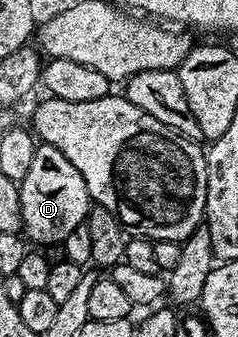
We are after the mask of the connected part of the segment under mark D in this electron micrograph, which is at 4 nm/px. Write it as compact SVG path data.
M39 143L28 174L24 174L18 184L22 227L27 241L35 240L38 246L65 242L76 226L86 223L86 215L92 207L90 188L76 165L74 160L64 158L61 148Z

